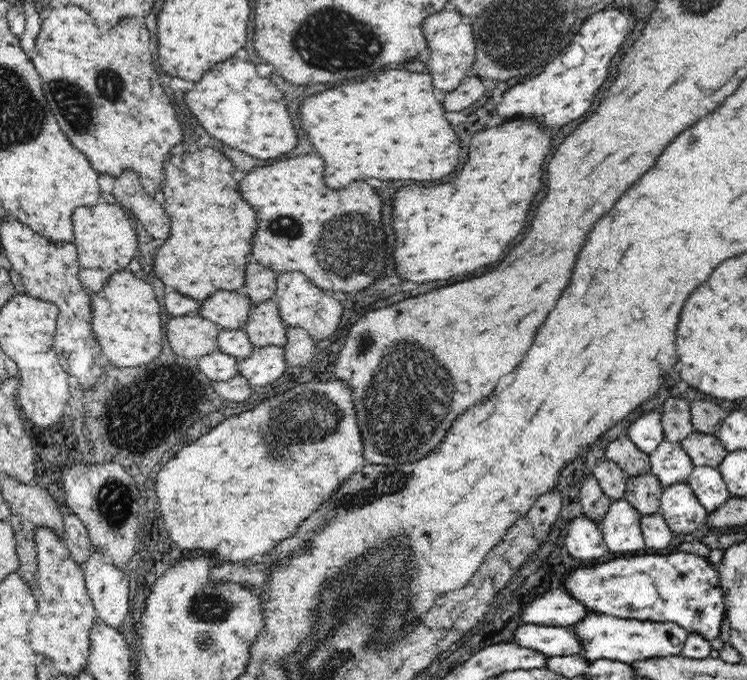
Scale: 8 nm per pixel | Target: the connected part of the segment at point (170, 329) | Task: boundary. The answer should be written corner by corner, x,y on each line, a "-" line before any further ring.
200,316
172,317
166,324
166,338
179,358
190,361
218,351
220,328

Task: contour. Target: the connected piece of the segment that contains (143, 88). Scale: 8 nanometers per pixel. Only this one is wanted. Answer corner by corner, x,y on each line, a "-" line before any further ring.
53,4
50,15
43,20
38,36
36,36
34,49
30,52
29,58
36,67
38,74
42,79
44,86
44,96
52,108
52,114
56,116
56,120
60,122
60,128
64,130
64,134
69,138
72,146
75,146
82,154
85,154
94,170
98,173
110,174
112,177
120,176
124,170
133,170
140,177
142,186
150,192
158,190
158,186
162,184
164,174
164,164
170,156
170,148
176,146
182,140
182,126
176,118
174,106
170,104
158,72
154,68
154,60
152,60
152,38
150,32
136,20
136,18
120,18
120,22
116,24
106,24
106,22
96,22
96,18
108,18
108,16
90,16
83,8
76,5

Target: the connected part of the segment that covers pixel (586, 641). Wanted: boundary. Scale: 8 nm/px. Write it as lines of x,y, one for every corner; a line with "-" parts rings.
590,612
586,618
572,627
576,637
580,637
583,657
588,663
598,659
610,659
628,663
648,658
680,656
689,632
673,622
637,621
613,617
604,613

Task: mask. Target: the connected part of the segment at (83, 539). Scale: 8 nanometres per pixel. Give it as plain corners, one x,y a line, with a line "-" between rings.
69,510
64,511
62,541
69,548
71,557
76,563
84,565
94,548
89,539
88,529
82,521

